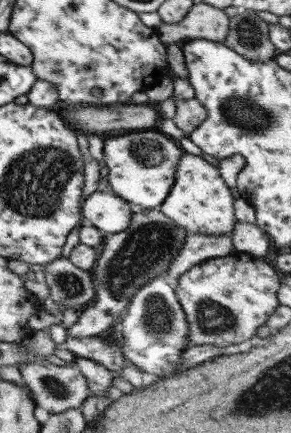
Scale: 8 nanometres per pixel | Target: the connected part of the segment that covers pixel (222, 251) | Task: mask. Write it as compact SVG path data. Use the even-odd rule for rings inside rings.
M188 234L185 243L174 256L165 275L170 277L170 285L176 287L178 276L188 270L196 263L202 263L208 258L226 257L234 252L231 244L231 236L228 234L218 234L209 236L204 234Z

